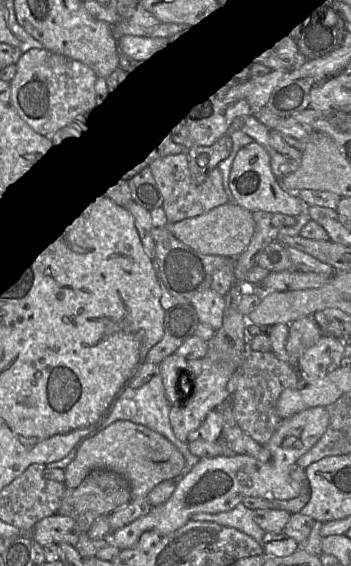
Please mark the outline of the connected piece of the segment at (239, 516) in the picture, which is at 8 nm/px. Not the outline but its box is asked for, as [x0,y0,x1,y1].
[190,502,265,545]

